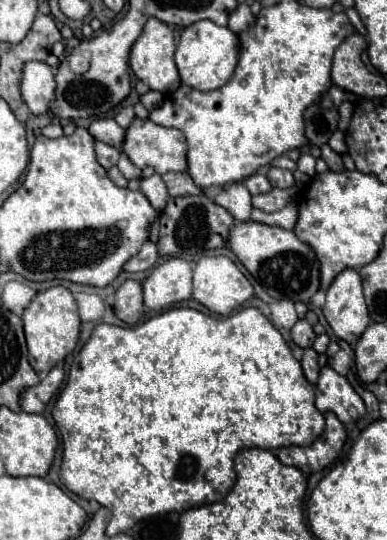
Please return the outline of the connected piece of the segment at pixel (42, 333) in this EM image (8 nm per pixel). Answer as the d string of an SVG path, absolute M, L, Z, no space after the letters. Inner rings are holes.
M56 285L46 291L40 291L34 297L34 301L28 305L28 309L24 311L22 321L24 321L28 351L34 357L30 361L32 361L32 367L36 373L50 371L60 361L64 361L66 355L70 355L74 351L78 333L80 333L80 317L78 317L78 309L76 309L76 299L72 297L72 293L66 287Z

